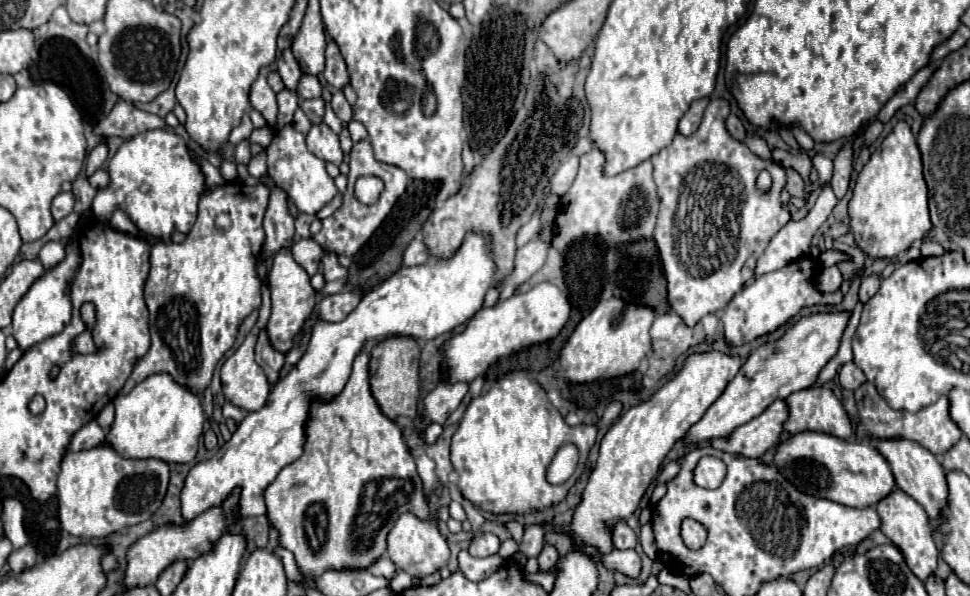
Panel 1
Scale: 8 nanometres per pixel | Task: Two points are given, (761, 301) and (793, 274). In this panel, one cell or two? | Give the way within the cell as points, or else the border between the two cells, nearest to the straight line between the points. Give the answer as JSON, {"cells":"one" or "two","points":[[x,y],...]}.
{"cells":"one","points":[[786,292]]}

